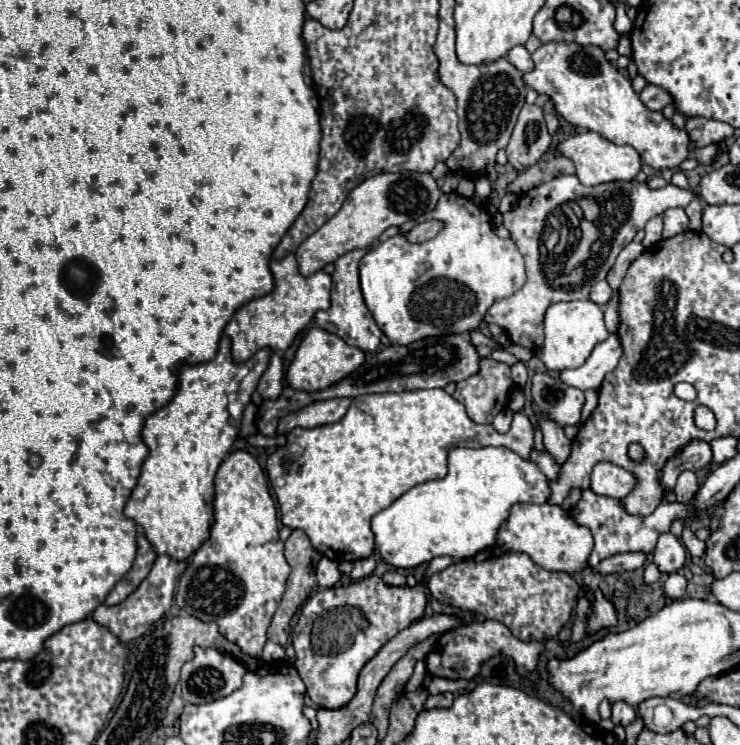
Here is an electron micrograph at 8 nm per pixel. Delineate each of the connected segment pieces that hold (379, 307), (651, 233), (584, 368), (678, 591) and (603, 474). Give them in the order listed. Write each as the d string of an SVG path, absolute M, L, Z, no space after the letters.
M452 192L440 196L430 218L444 222L444 230L432 240L410 244L404 234L398 234L370 248L360 260L366 306L392 344L478 330L486 310L526 282L522 254L510 238L502 240L494 234L486 208Z
M660 216L650 218L644 230L646 230L646 236L644 236L644 240L642 240L642 246L644 246L644 248L650 248L650 246L654 246L658 240L662 240L662 218L660 218Z
M610 334L604 342L594 346L590 358L580 368L564 370L560 374L560 380L580 390L596 390L602 384L604 376L618 366L620 356L622 356L622 342L618 334Z
M678 572L670 574L670 576L666 578L666 582L664 582L664 592L666 592L666 596L672 598L672 600L682 598L682 594L686 592L686 578L684 578L682 574L678 574Z
M600 462L592 470L592 484L590 488L596 494L602 496L612 496L612 498L626 498L630 490L636 486L636 476L630 474L628 470L610 464L610 462Z

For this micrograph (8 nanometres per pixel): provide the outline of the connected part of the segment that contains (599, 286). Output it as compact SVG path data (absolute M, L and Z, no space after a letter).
M606 280L596 282L596 284L592 286L592 290L590 290L590 300L596 302L596 304L600 304L600 306L604 306L604 304L610 300L610 296L612 296L612 288L608 286Z

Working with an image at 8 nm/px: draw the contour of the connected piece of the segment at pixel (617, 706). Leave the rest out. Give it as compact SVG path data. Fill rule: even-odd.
M614 702L612 704L612 718L610 718L616 726L628 726L636 720L636 710L632 706L628 706L626 702Z

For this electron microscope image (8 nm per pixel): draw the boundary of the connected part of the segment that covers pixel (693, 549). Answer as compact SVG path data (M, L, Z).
M685 527L684 530L682 530L681 539L684 540L684 546L688 548L688 552L690 552L692 556L702 556L702 554L705 553L705 542L698 540L698 538L694 536L694 532L688 527Z

